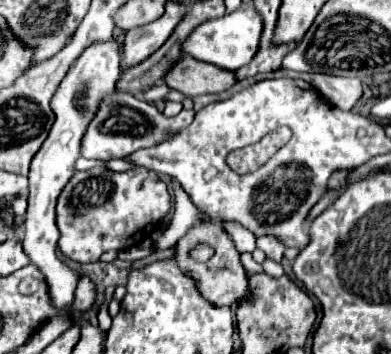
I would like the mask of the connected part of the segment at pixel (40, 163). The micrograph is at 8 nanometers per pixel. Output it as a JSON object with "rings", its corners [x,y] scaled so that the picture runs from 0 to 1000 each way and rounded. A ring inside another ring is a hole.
{"rings":[[[276,113],[266,124],[246,124],[215,141],[215,153],[174,198],[174,215],[153,232],[133,277],[133,311],[143,322],[143,339],[133,350],[123,390],[113,395],[107,418],[97,424],[92,446],[77,463],[77,492],[72,492],[77,548],[72,548],[72,599],[61,621],[66,667],[56,689],[77,740],[107,763],[123,797],[133,859],[153,876],[184,859],[199,780],[143,723],[143,684],[148,684],[148,644],[143,644],[143,605],[138,605],[143,559],[189,492],[184,480],[189,458],[205,446],[205,379],[215,379],[215,356],[225,356],[235,322],[246,322],[246,288],[256,288],[266,266],[281,266],[297,249],[302,209],[307,209],[307,141],[297,113]]]}

